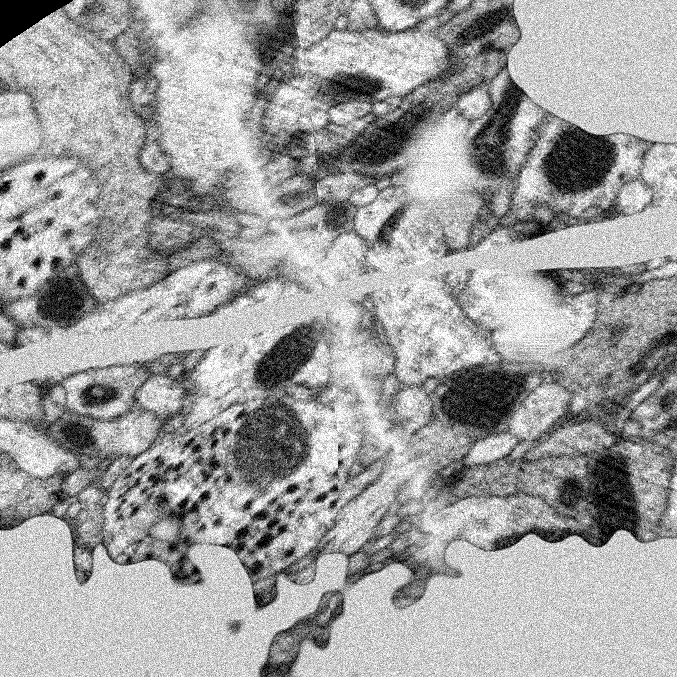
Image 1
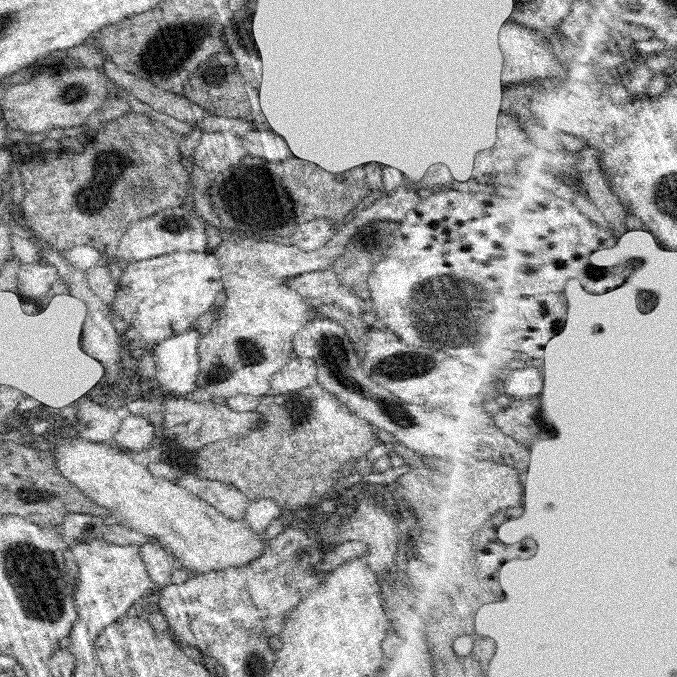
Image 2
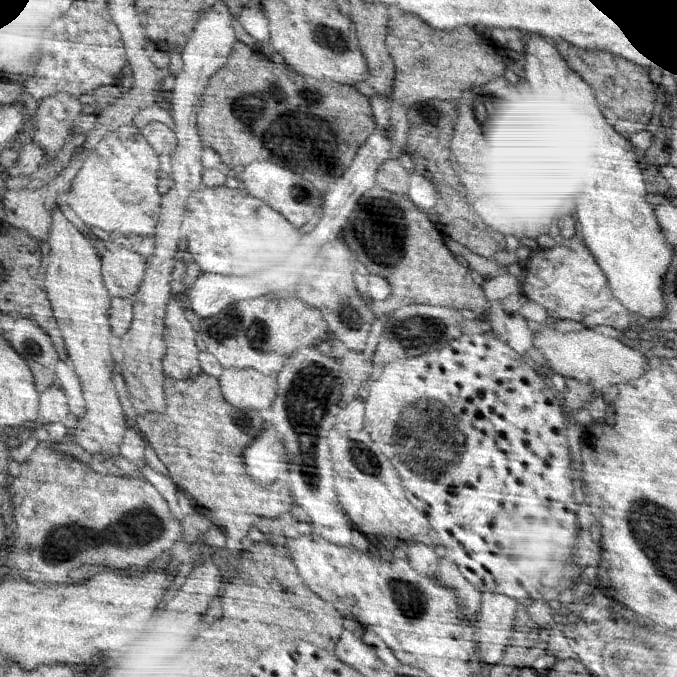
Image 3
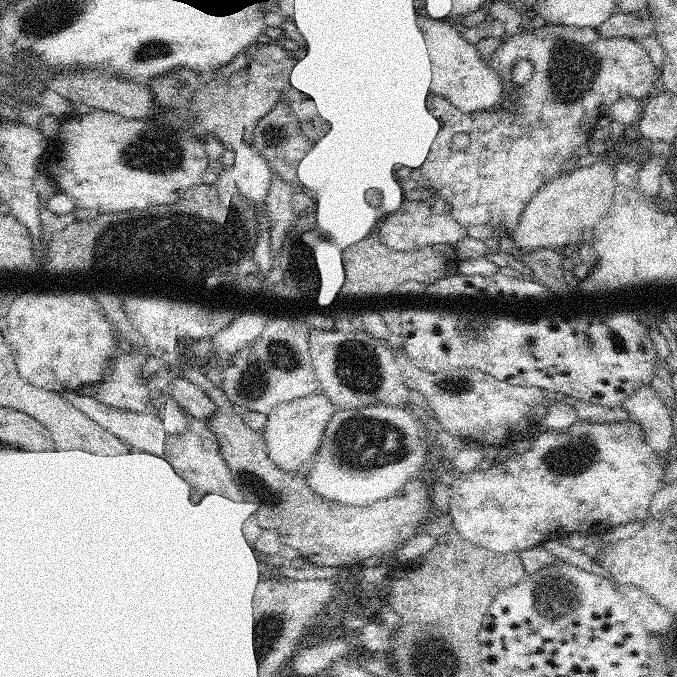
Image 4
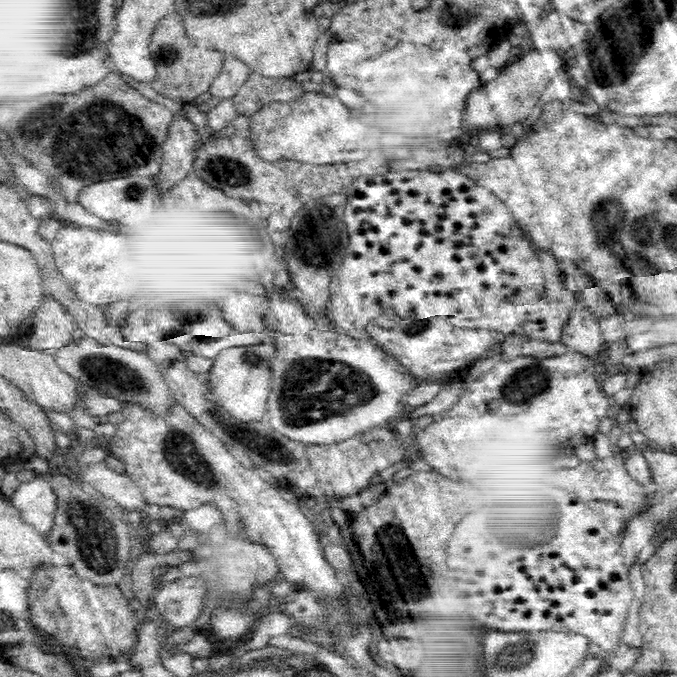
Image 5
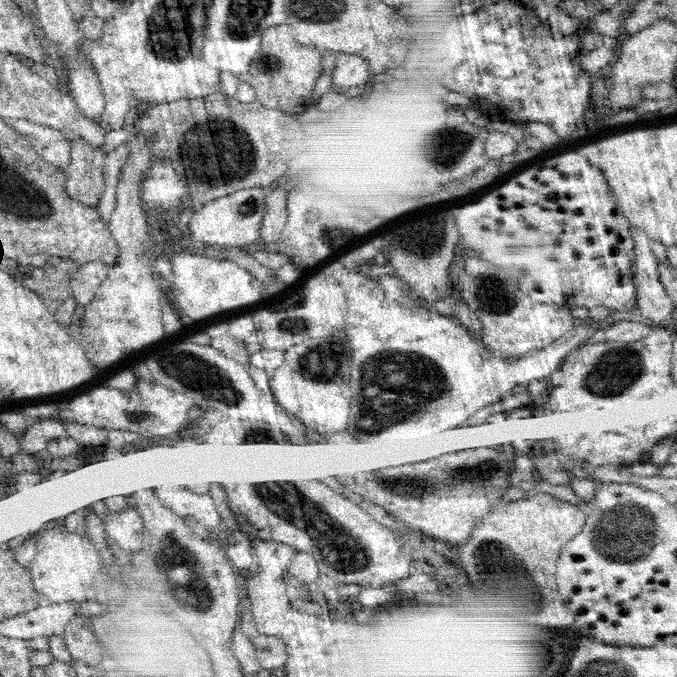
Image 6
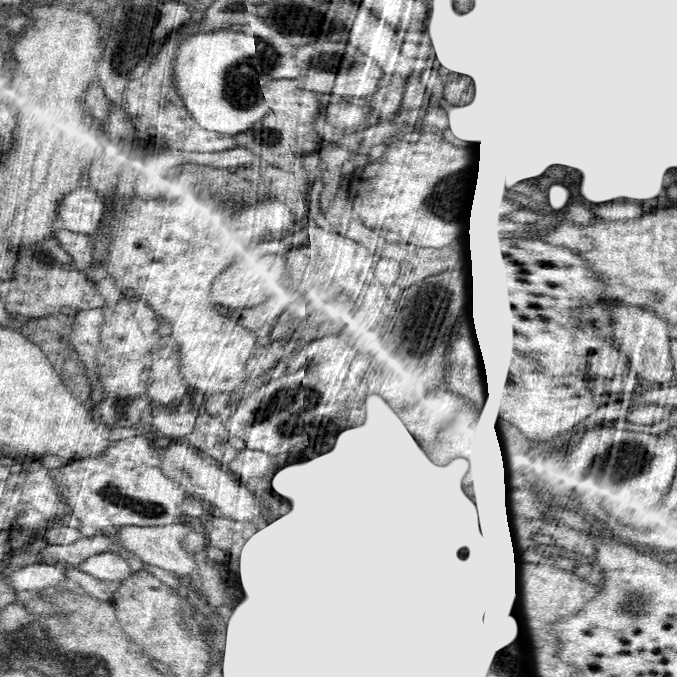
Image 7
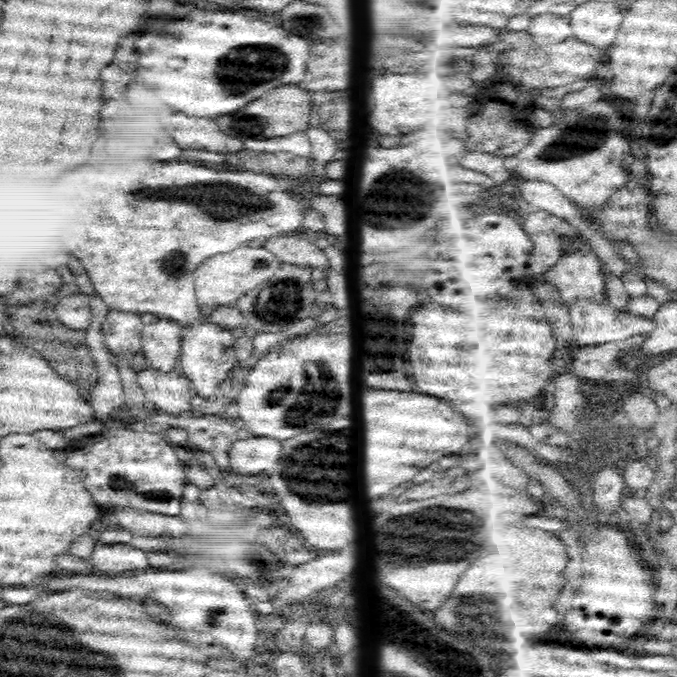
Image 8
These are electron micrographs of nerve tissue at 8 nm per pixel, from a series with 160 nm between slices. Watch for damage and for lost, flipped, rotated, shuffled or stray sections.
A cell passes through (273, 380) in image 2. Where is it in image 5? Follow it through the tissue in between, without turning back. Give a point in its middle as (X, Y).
(241, 376)

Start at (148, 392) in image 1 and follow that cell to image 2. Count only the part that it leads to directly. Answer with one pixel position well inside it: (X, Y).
(524, 384)

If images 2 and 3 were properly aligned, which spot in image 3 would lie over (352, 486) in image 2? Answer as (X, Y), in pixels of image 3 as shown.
(234, 508)

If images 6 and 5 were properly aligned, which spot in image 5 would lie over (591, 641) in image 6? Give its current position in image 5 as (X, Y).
(485, 624)

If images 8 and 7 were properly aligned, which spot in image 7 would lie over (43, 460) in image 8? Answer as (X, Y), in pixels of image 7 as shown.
(45, 472)

